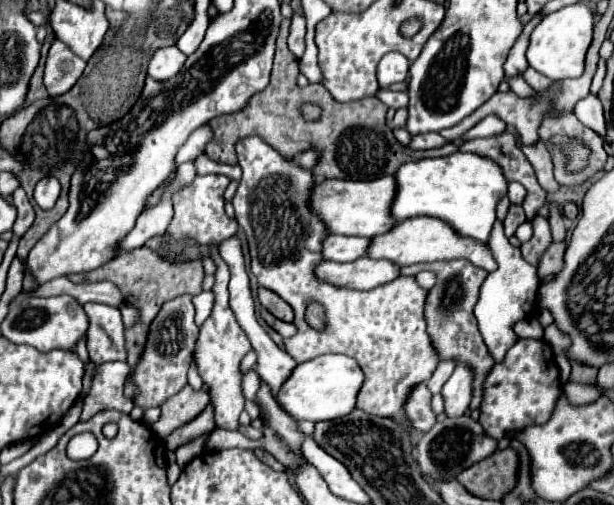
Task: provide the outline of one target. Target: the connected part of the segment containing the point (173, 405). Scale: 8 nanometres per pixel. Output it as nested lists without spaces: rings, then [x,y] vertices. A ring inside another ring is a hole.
[[[186,384],[176,396],[170,396],[162,406],[162,416],[160,416],[160,424],[152,424],[152,430],[166,438],[168,434],[172,434],[172,430],[176,430],[178,426],[190,422],[192,418],[196,418],[206,406],[210,404],[210,394],[208,390],[194,390],[190,384]]]

